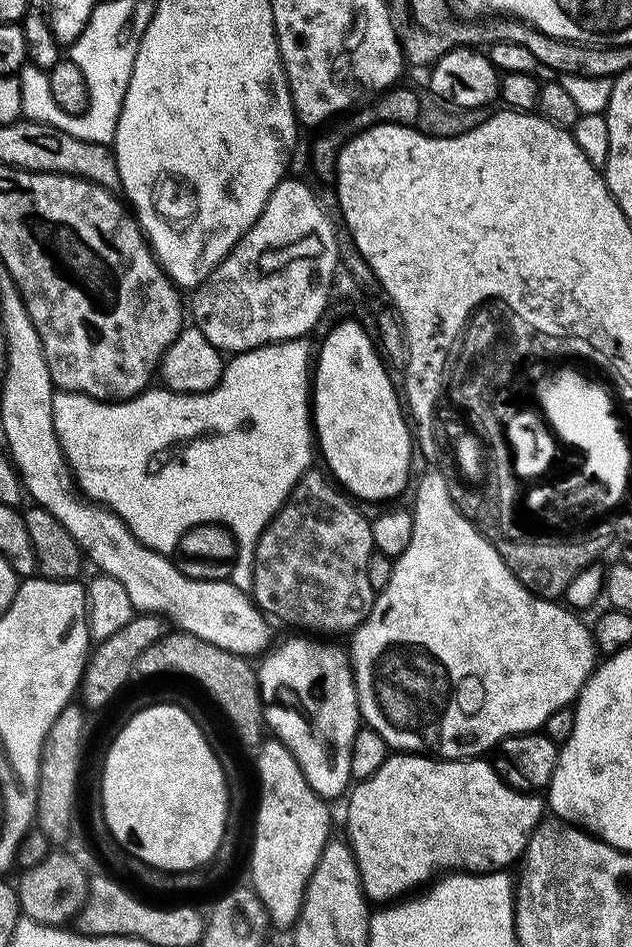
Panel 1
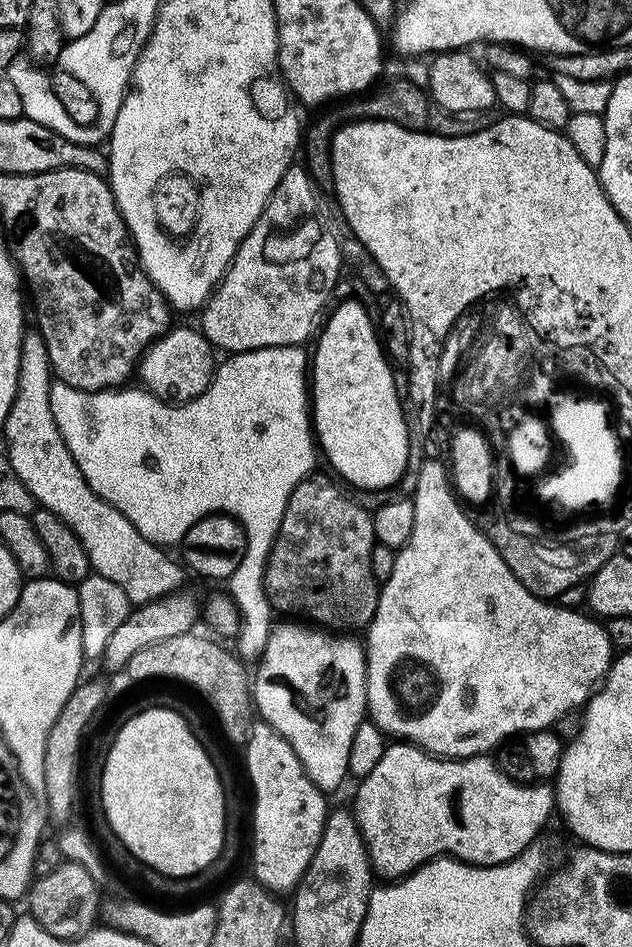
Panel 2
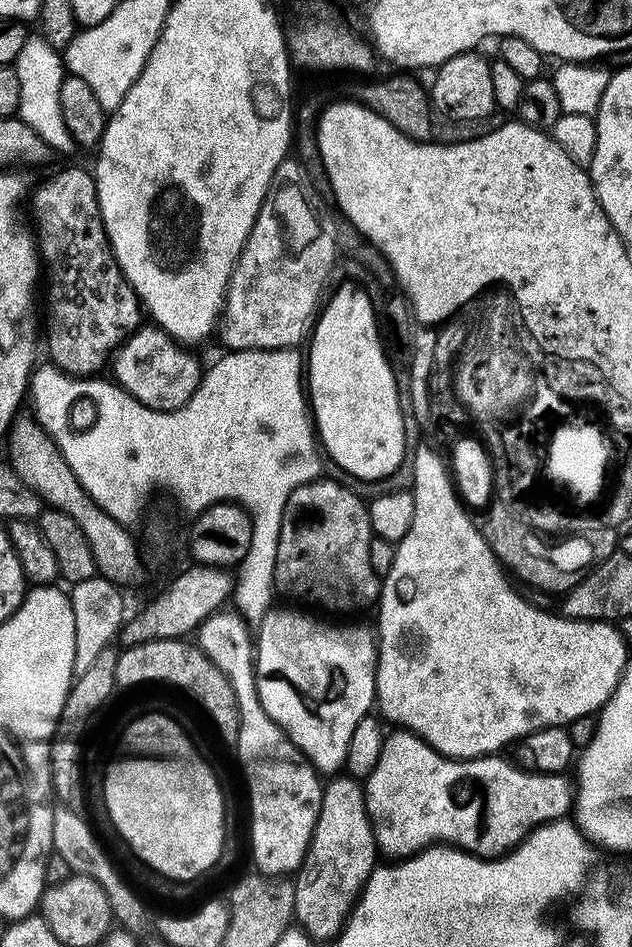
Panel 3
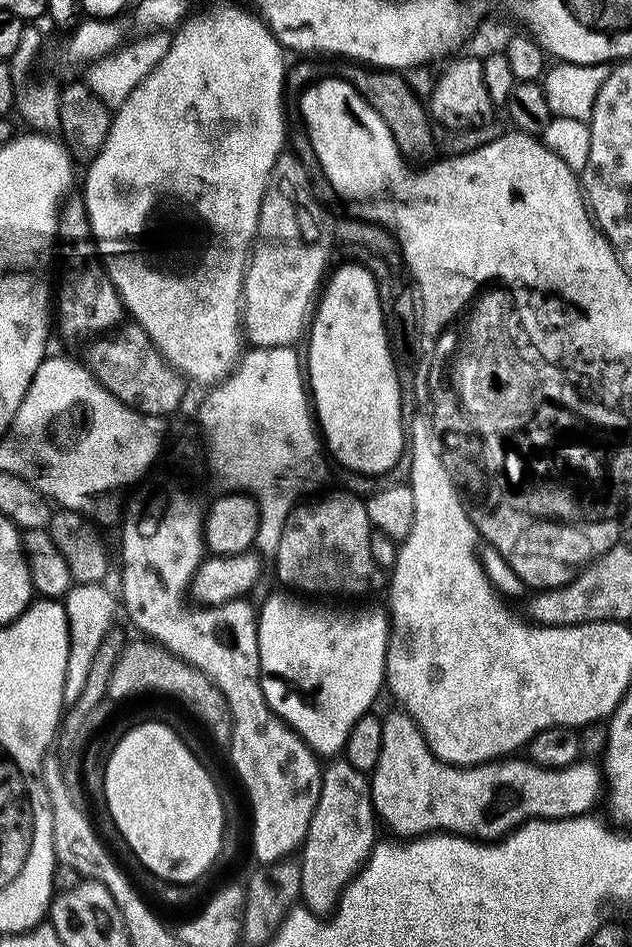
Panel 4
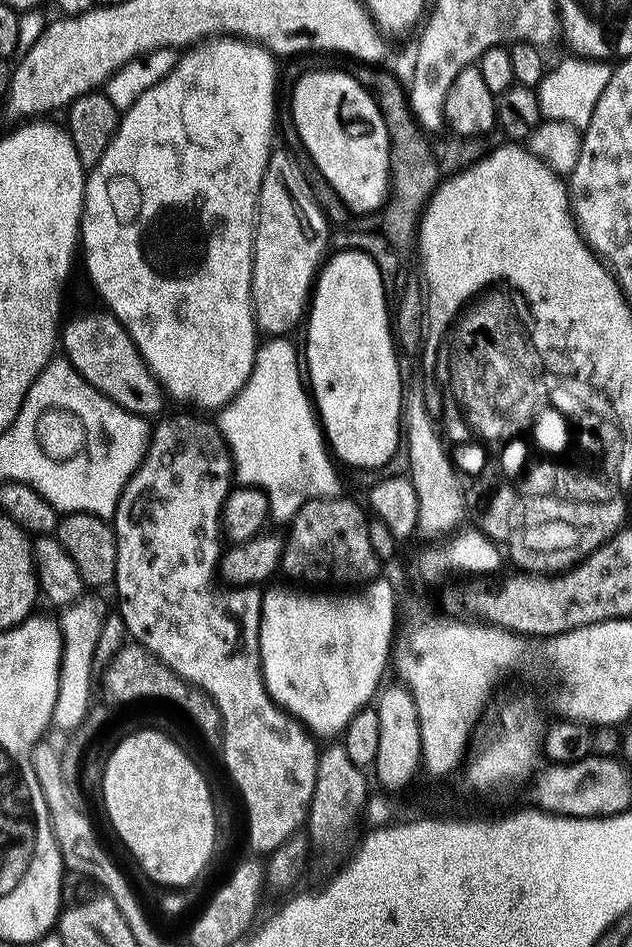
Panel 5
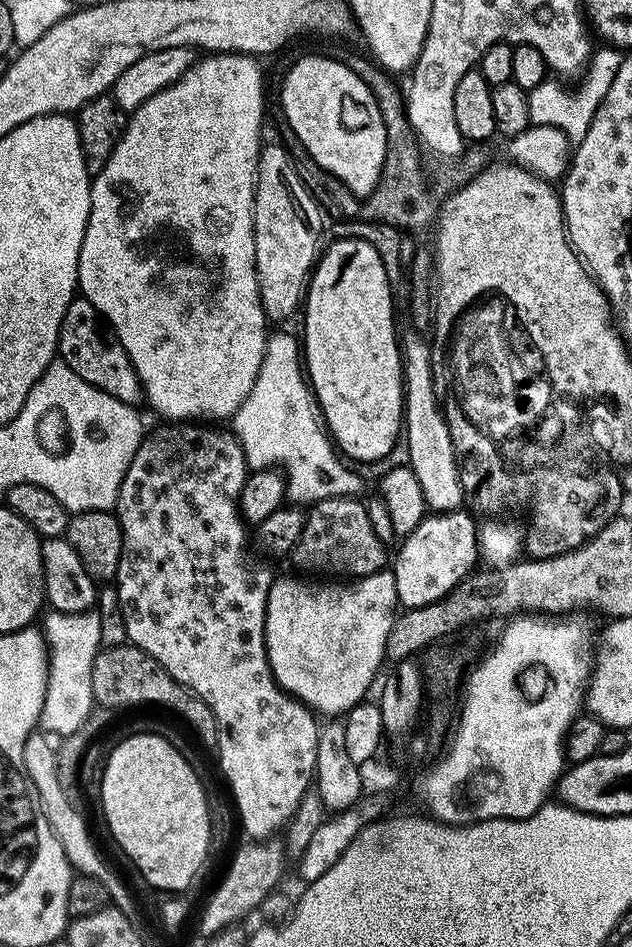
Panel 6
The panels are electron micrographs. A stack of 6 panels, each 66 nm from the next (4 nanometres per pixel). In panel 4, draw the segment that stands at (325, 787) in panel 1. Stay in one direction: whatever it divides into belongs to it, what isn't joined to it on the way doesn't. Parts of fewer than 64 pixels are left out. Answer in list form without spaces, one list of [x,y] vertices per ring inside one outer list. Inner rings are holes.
[[[284,594],[288,596],[268,596],[264,600],[264,605],[261,603],[258,608],[258,619],[256,621],[256,625],[258,626],[258,654],[260,655],[260,681],[262,682],[262,694],[266,694],[266,702],[268,705],[272,707],[273,710],[277,712],[277,714],[282,717],[286,723],[288,723],[293,730],[303,738],[305,742],[308,743],[309,748],[312,749],[313,752],[316,753],[317,757],[320,758],[332,758],[337,754],[343,753],[344,751],[344,743],[346,742],[346,738],[350,734],[350,730],[354,726],[354,722],[358,722],[358,718],[362,718],[365,714],[373,707],[372,703],[376,700],[376,695],[379,694],[380,688],[385,687],[386,681],[384,679],[384,663],[386,662],[386,650],[388,649],[388,630],[390,627],[390,617],[385,611],[383,607],[380,608],[364,608],[361,612],[335,612],[332,608],[308,608],[307,599],[297,598],[292,594]]]

